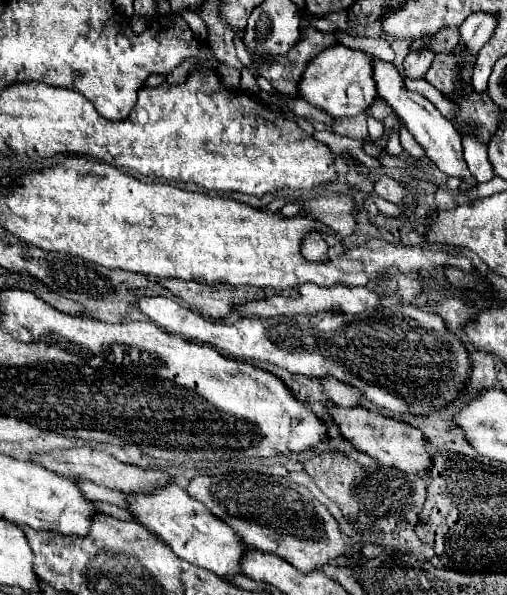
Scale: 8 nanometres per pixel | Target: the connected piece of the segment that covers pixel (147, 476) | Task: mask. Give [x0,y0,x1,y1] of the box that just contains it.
[30,448,170,492]

